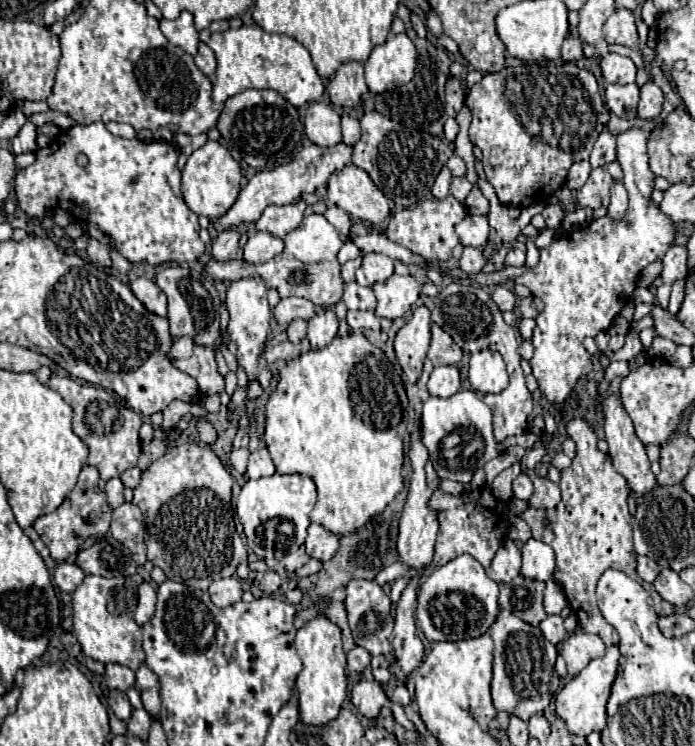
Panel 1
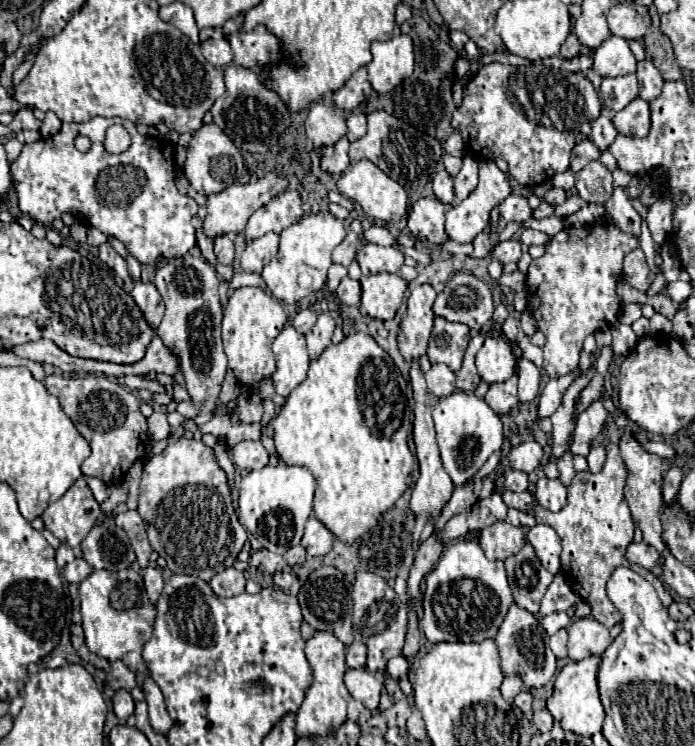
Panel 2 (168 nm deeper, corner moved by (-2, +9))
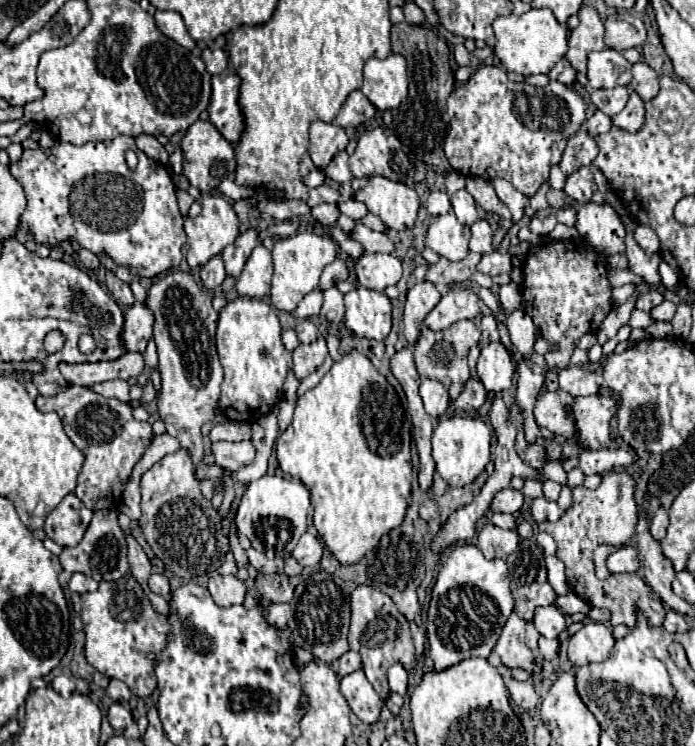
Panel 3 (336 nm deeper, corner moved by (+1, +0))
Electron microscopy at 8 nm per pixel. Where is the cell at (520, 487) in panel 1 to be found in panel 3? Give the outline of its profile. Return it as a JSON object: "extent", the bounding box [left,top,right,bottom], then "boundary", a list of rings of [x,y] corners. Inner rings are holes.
{"extent":[491,488,523,514],"boundary":[[[505,488],[505,490],[497,492],[491,502],[493,512],[511,512],[513,514],[521,506],[523,506],[523,494],[521,494],[521,490],[513,490],[513,488]]]}

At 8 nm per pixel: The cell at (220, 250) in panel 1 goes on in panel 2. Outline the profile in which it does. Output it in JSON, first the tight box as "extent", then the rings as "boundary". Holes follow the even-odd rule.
{"extent":[214,235,234,265],"boundary":[[[220,235],[214,239],[214,253],[218,263],[230,265],[234,261],[234,239],[232,235]]]}

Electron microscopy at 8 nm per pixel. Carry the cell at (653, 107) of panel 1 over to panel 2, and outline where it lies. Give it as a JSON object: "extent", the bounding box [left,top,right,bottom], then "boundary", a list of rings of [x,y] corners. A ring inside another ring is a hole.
{"extent":[636,59,662,101],"boundary":[[[644,59],[638,63],[638,71],[636,71],[638,83],[640,83],[640,97],[644,97],[646,101],[652,101],[660,95],[662,91],[662,75],[660,71],[652,65],[650,59]]]}

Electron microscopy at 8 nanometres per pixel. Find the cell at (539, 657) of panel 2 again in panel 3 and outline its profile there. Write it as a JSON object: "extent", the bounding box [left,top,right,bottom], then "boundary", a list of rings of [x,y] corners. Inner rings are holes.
{"extent":[493,612,541,674],"boundary":[[[513,612],[507,624],[503,626],[503,632],[493,652],[497,652],[497,656],[501,658],[501,664],[507,668],[523,668],[529,674],[539,674],[541,664],[535,658],[533,650],[525,646],[525,624],[527,622]]]}

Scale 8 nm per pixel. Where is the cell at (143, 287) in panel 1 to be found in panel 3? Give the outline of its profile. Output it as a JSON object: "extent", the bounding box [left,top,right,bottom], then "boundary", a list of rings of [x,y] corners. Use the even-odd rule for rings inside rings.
{"extent":[123,302,153,352],"boundary":[[[135,302],[125,312],[125,328],[123,328],[123,344],[129,352],[143,352],[147,342],[153,338],[153,312],[147,304]]]}

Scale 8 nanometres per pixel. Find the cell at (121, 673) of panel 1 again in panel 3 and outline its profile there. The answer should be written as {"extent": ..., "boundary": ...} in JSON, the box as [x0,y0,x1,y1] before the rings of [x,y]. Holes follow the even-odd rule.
{"extent":[107,680,131,704],"boundary":[[[111,680],[109,686],[107,686],[107,696],[111,696],[115,702],[121,702],[121,704],[127,704],[131,700],[131,690],[125,686],[125,682],[121,680]]]}

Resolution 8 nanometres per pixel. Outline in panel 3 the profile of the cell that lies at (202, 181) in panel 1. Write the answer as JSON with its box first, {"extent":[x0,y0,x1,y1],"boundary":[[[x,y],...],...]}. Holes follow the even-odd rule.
{"extent":[181,120,235,192],"boundary":[[[197,120],[195,124],[189,126],[187,134],[181,140],[181,150],[183,150],[183,174],[191,182],[193,188],[201,192],[213,192],[223,178],[233,178],[235,176],[235,150],[233,146],[217,132],[217,128],[211,122]]]}

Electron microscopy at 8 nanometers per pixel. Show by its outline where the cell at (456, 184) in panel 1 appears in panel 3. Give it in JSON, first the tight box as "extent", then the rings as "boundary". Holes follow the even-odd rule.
{"extent":[451,188,477,224],"boundary":[[[463,188],[463,190],[457,190],[453,196],[451,196],[451,204],[453,204],[453,210],[455,210],[455,216],[461,224],[473,224],[477,222],[477,206],[475,206],[475,200],[471,198],[471,194]]]}

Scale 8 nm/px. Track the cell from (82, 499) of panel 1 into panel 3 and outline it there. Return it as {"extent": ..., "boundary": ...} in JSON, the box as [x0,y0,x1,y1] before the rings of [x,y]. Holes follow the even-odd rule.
{"extent":[43,494,93,548],"boundary":[[[67,494],[61,504],[47,516],[43,530],[47,536],[63,548],[77,546],[93,518],[89,510],[75,494]]]}

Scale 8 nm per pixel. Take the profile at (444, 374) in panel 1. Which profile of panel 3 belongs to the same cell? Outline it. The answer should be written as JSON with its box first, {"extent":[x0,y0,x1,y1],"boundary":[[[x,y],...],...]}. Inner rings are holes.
{"extent":[419,380,449,418],"boundary":[[[423,380],[421,386],[419,386],[419,394],[423,398],[423,404],[425,404],[425,410],[429,416],[433,418],[439,418],[447,412],[449,408],[449,392],[445,390],[445,386],[441,386],[441,382],[437,380]]]}

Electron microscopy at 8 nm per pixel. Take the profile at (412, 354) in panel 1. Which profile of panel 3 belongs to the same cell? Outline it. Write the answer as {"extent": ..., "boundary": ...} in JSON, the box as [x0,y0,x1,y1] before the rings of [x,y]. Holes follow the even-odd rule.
{"extent":[403,282,441,346],"boundary":[[[419,282],[407,292],[407,302],[405,302],[405,318],[403,318],[403,334],[409,342],[409,346],[417,344],[417,338],[421,336],[421,326],[425,316],[435,308],[439,302],[441,294],[431,282]]]}

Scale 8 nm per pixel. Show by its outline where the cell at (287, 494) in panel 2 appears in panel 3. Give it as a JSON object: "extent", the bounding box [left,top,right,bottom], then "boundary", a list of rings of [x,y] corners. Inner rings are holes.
{"extent":[235,474,309,558],"boundary":[[[267,474],[245,488],[235,518],[237,530],[251,540],[251,546],[257,552],[267,554],[269,558],[287,558],[307,528],[309,506],[309,492],[301,482]]]}

